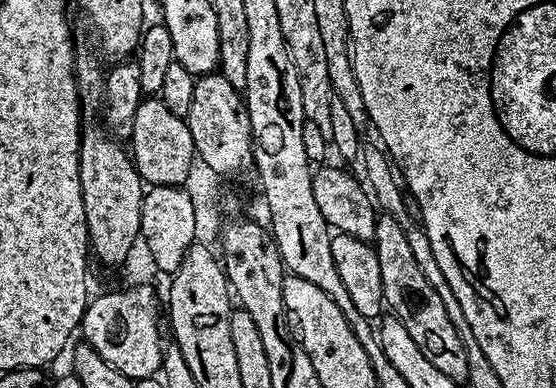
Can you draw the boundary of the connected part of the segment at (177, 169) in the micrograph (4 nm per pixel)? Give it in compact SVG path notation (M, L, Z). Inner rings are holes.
M160 98L142 99L135 112L132 138L129 141L131 159L142 181L149 186L184 185L196 152L188 123L167 108Z

